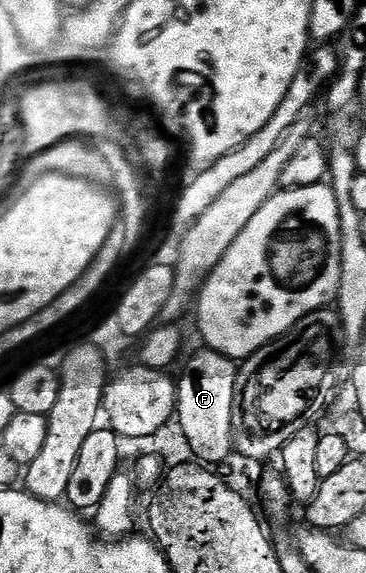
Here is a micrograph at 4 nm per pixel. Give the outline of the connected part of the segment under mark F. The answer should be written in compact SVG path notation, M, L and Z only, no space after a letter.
M200 351L186 362L185 369L181 372L181 380L179 376L176 381L175 419L181 424L194 457L206 465L217 466L213 464L223 463L229 455L232 457L235 452L231 418L237 389L238 365L226 356L219 355L218 352Z

